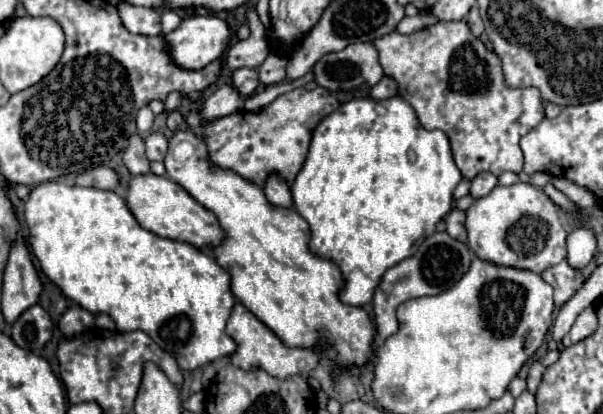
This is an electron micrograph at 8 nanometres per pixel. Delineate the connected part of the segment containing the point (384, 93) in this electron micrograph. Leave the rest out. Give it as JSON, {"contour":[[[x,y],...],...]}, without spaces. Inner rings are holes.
{"contour":[[[384,76],[384,78],[372,88],[372,98],[376,98],[376,100],[392,98],[392,96],[396,96],[396,94],[398,94],[398,86],[396,86],[396,82],[394,82],[392,78],[388,78],[388,76]]]}

